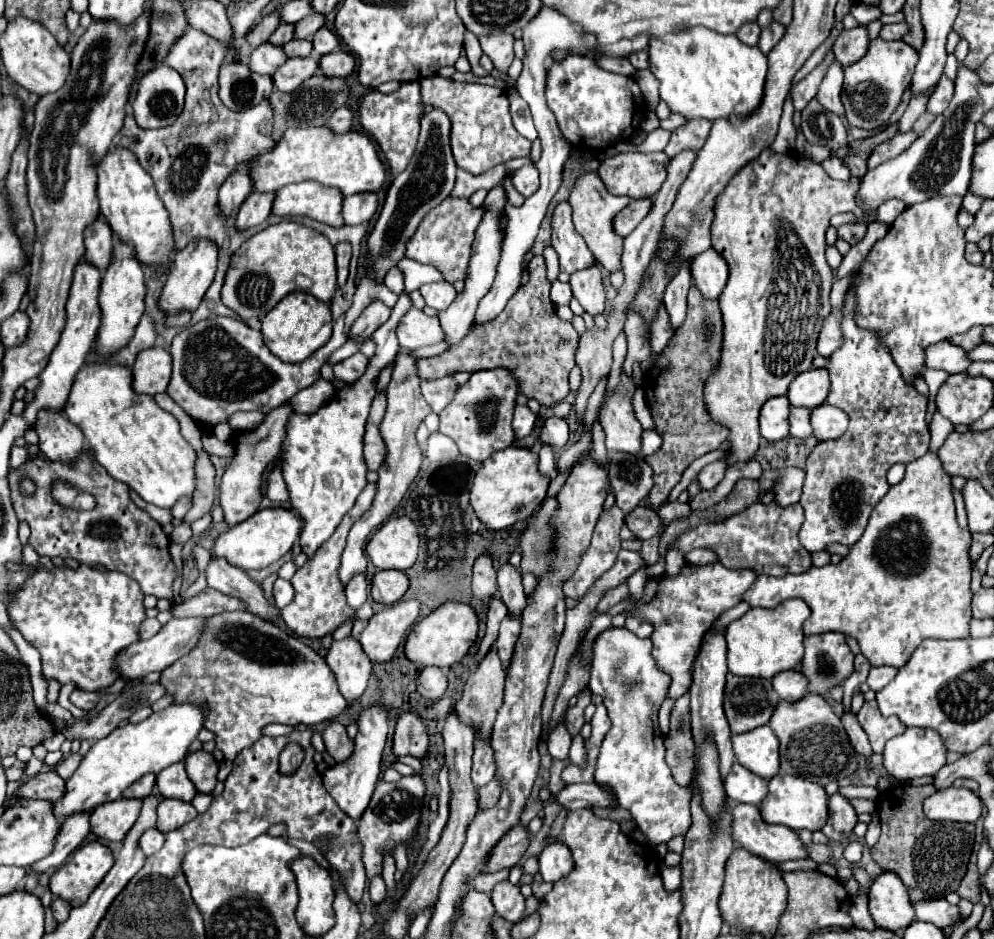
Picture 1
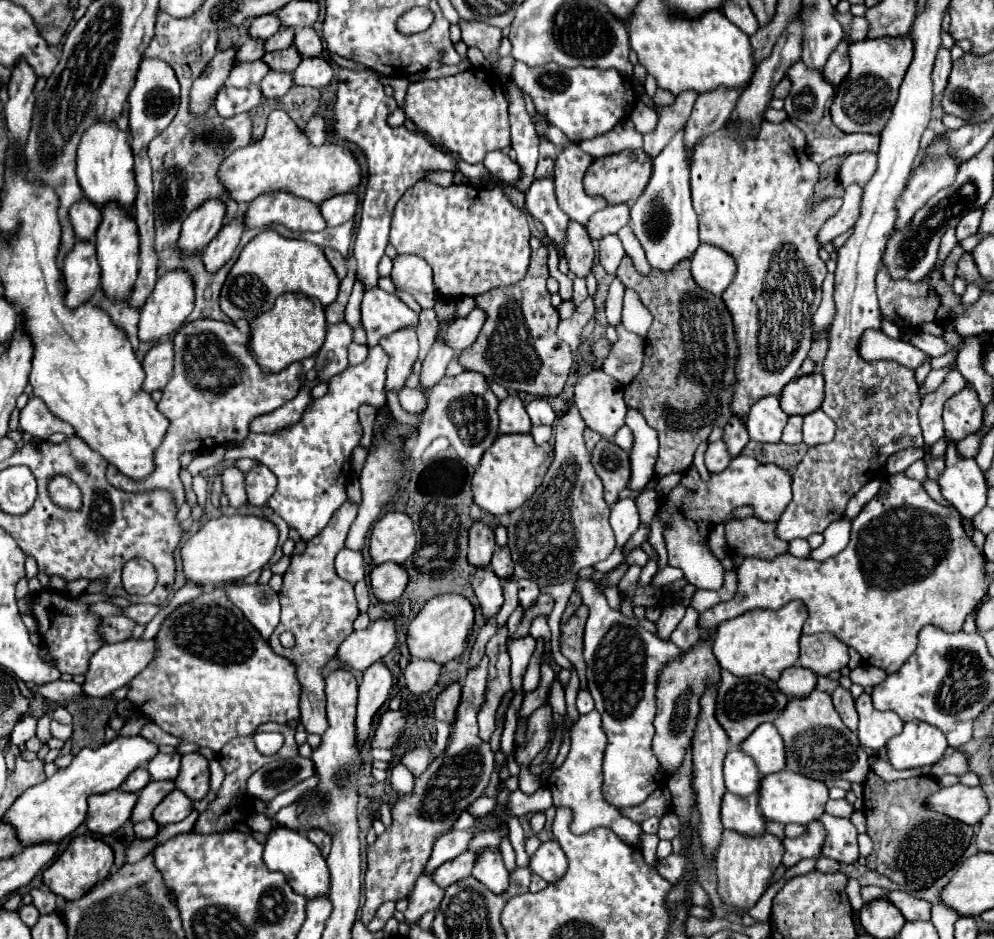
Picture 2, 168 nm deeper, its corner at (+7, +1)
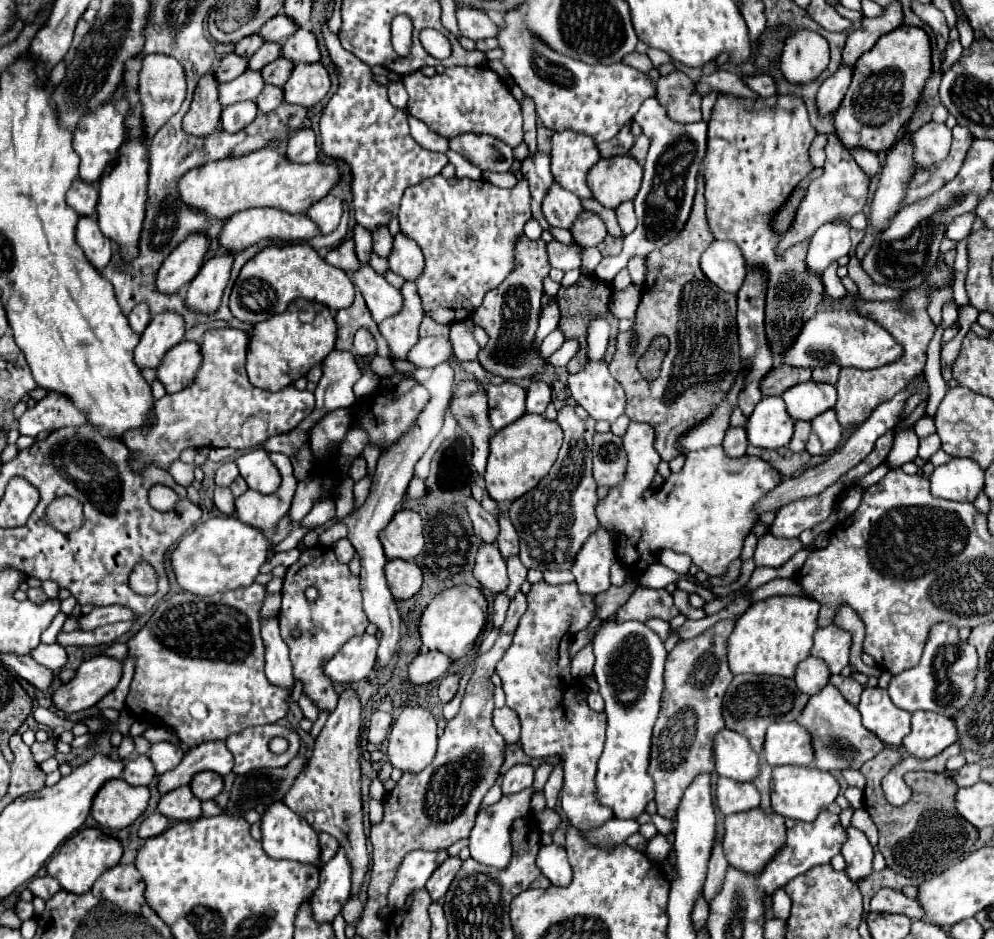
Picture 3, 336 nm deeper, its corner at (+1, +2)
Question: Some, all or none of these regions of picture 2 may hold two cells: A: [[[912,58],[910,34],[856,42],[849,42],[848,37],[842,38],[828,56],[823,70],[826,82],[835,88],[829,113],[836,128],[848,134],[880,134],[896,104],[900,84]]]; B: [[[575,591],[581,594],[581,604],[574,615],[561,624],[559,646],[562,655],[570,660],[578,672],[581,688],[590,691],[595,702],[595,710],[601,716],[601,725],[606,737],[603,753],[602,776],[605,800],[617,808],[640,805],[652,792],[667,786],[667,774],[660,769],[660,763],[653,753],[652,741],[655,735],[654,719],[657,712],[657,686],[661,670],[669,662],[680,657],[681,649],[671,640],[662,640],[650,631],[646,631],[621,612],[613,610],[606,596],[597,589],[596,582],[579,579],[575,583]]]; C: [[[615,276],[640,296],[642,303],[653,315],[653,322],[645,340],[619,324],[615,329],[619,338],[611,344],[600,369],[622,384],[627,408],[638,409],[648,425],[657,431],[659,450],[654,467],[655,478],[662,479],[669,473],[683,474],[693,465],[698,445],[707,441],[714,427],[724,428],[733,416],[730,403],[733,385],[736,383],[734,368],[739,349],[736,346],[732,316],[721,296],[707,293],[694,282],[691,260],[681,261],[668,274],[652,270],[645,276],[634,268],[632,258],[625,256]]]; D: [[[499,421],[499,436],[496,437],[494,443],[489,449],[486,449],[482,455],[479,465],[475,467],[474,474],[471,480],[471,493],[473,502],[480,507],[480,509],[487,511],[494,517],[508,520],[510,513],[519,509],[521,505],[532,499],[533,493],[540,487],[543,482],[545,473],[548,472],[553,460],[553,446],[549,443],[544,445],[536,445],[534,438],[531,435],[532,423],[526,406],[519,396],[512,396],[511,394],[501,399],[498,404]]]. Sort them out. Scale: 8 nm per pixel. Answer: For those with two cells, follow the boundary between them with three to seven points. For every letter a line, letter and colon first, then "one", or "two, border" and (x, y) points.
A: two, border (849, 42), (848, 55), (850, 67), (847, 75), (834, 87)
B: two, border (583, 604), (588, 609), (588, 616), (582, 633), (582, 655), (585, 663), (587, 687)
C: two, border (645, 340), (641, 369), (623, 386)
D: two, border (530, 433), (514, 433), (499, 434)

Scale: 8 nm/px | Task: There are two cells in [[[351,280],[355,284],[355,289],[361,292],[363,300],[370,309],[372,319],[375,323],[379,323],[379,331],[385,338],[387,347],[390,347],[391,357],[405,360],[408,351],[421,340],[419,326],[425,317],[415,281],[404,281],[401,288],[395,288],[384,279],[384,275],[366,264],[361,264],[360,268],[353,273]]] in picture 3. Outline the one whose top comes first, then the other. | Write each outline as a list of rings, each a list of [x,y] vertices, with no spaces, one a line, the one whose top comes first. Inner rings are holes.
[[[361,264],[351,280],[355,289],[361,292],[375,323],[381,323],[401,312],[403,299],[400,289],[391,286],[384,275],[376,272],[372,266]]]
[[[404,281],[400,293],[403,299],[401,312],[379,323],[379,331],[390,347],[391,357],[405,360],[408,351],[420,339],[419,326],[425,317],[422,301],[415,281]]]

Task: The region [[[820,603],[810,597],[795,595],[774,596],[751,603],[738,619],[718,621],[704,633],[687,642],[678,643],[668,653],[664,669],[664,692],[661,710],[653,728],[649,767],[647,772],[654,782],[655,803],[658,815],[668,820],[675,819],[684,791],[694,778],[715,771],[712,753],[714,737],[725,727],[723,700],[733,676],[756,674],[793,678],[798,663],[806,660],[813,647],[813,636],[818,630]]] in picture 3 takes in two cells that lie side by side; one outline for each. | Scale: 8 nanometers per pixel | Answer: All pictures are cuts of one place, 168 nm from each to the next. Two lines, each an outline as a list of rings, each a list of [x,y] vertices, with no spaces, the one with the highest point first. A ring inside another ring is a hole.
[[[799,595],[774,596],[751,603],[737,619],[727,641],[727,660],[733,676],[756,674],[793,678],[798,663],[811,656],[820,607],[818,601]]]
[[[718,621],[700,636],[678,643],[666,658],[665,687],[661,710],[653,728],[647,772],[654,782],[658,815],[668,820],[675,819],[682,795],[694,778],[715,771],[712,744],[714,737],[725,727],[723,700],[733,679],[727,660],[727,641],[736,621]]]

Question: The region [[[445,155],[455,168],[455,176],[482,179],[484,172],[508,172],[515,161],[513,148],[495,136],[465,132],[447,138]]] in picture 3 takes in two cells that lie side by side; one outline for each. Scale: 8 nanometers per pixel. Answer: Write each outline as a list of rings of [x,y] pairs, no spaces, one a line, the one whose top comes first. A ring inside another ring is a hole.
[[[465,132],[447,138],[447,144],[484,172],[508,172],[515,161],[513,148],[495,136]]]
[[[449,149],[445,152],[445,155],[448,157],[449,163],[453,164],[455,168],[455,176],[459,176],[460,178],[467,177],[474,180],[482,179],[483,170],[471,164],[458,152]]]

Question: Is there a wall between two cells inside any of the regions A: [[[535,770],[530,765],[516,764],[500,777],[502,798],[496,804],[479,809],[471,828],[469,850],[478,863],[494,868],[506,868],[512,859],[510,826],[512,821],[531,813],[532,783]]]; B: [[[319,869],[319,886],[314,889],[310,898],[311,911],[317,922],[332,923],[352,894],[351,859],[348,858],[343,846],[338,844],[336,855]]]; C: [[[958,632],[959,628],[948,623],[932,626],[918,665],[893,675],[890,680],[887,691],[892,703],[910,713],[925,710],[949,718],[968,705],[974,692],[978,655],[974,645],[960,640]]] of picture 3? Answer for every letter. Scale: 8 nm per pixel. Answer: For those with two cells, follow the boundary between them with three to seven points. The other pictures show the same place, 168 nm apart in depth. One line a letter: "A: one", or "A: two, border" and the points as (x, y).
A: two, border (530, 787), (526, 787), (515, 794), (503, 795)
B: one
C: one

